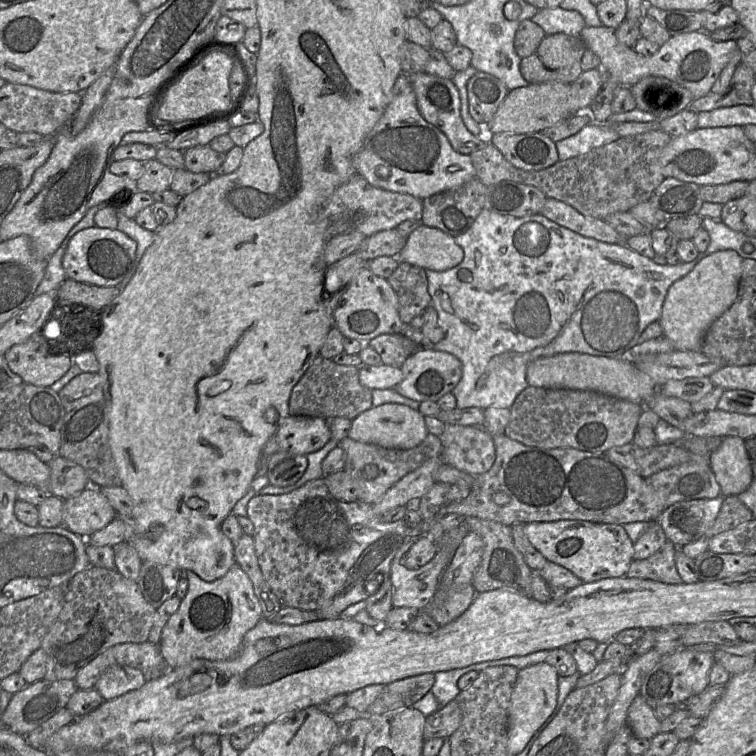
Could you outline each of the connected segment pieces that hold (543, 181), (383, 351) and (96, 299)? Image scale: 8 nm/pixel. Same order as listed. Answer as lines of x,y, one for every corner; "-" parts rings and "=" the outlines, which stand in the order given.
661,129
629,137
594,148
588,153
559,160
540,171
525,171
514,167
491,143
470,155
476,177
490,186
500,181
513,181
540,189
547,198
564,202
584,216
605,219
616,212
628,212
639,203
648,201
664,180
659,157
671,136
=
387,333
372,338
368,344
380,355
384,364
400,367
419,347
400,333
=
66,278
56,290
61,305
82,304
94,310
103,310
118,295
118,286
97,286

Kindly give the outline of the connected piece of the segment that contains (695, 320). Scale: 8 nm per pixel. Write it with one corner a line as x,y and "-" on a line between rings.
734,250
716,251
703,258
668,289
659,323
663,336
680,351
701,351
710,325
728,310
738,295
743,258

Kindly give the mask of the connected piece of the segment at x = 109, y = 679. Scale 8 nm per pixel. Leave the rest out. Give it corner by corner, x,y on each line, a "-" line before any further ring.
113,665
102,673
95,685
104,701
110,701
146,683
143,673
129,666

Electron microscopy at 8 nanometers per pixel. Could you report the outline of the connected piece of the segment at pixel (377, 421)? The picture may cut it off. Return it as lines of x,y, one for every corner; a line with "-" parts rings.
385,403
373,406
352,419
348,436
360,442
386,448
410,449
418,446
429,433
424,418
425,416
419,410
407,405

